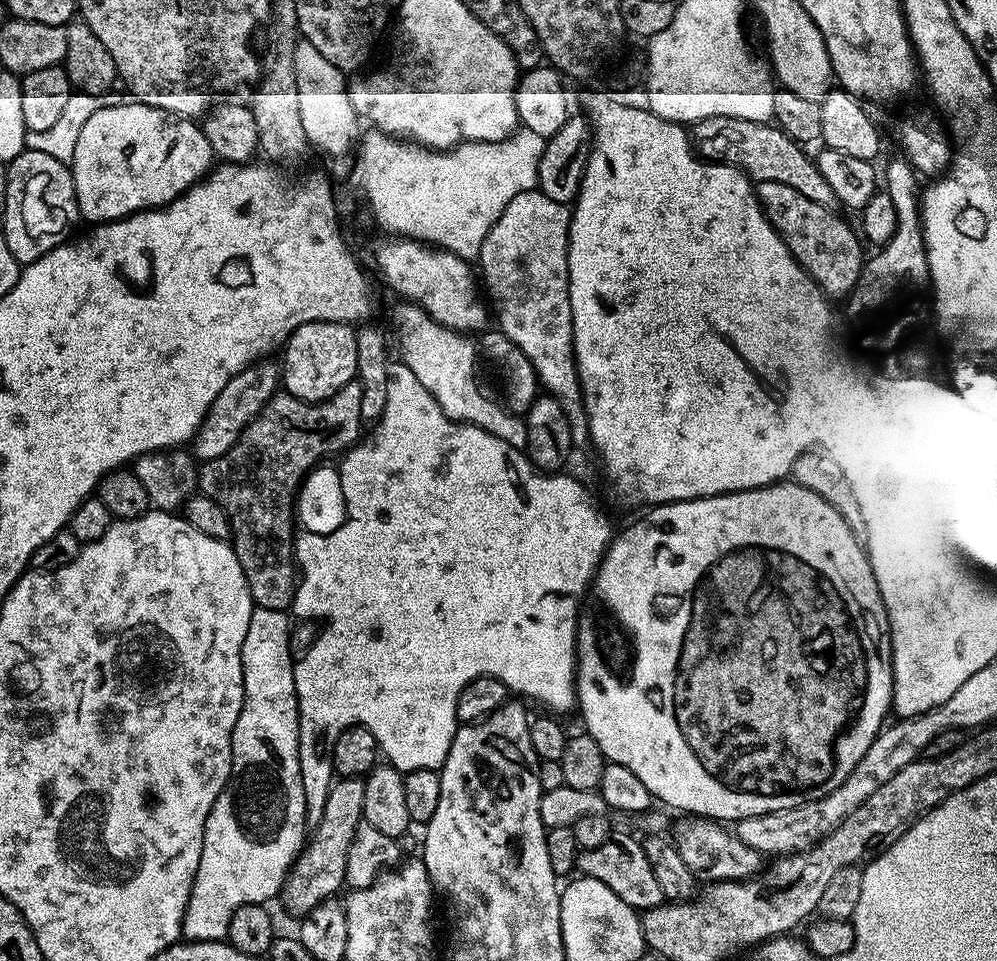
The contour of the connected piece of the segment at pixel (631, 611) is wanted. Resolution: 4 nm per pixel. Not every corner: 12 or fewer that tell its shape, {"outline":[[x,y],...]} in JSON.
{"outline":[[767,484],[617,531],[605,761],[681,813],[822,798],[892,707],[865,545]]}

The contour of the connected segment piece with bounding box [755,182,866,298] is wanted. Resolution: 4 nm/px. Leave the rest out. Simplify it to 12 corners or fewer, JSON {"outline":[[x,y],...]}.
{"outline":[[759,182],[764,217],[829,298],[856,288],[862,240],[833,209]]}

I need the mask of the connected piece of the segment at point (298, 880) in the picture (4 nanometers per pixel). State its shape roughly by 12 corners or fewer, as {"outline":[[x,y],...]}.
{"outline":[[360,778],[328,789],[284,879],[295,918],[345,887],[346,854],[364,818]]}

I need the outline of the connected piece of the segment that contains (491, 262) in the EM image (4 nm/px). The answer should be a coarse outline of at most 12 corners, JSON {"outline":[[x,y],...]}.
{"outline":[[510,198],[478,257],[499,331],[588,448],[569,205]]}

